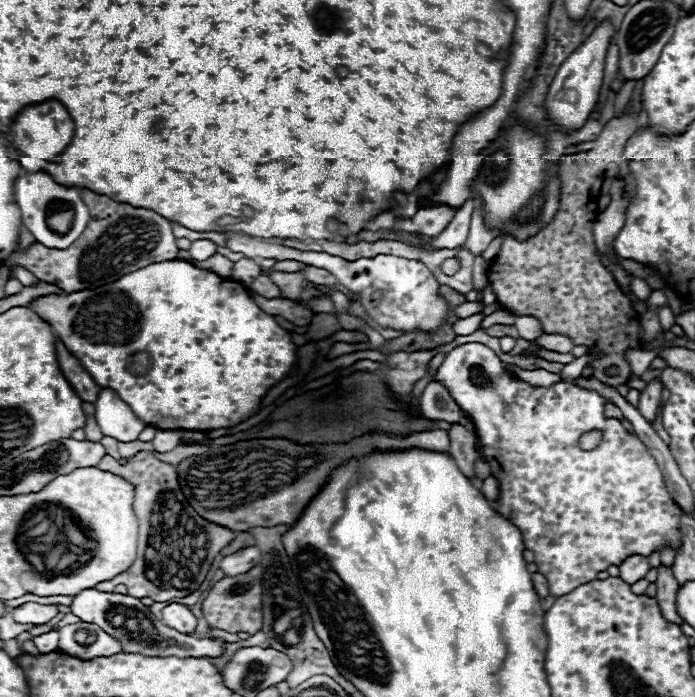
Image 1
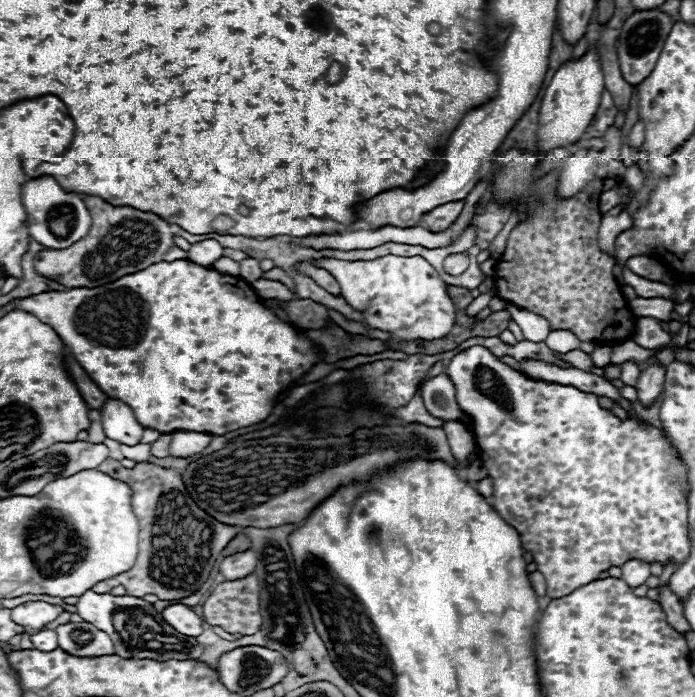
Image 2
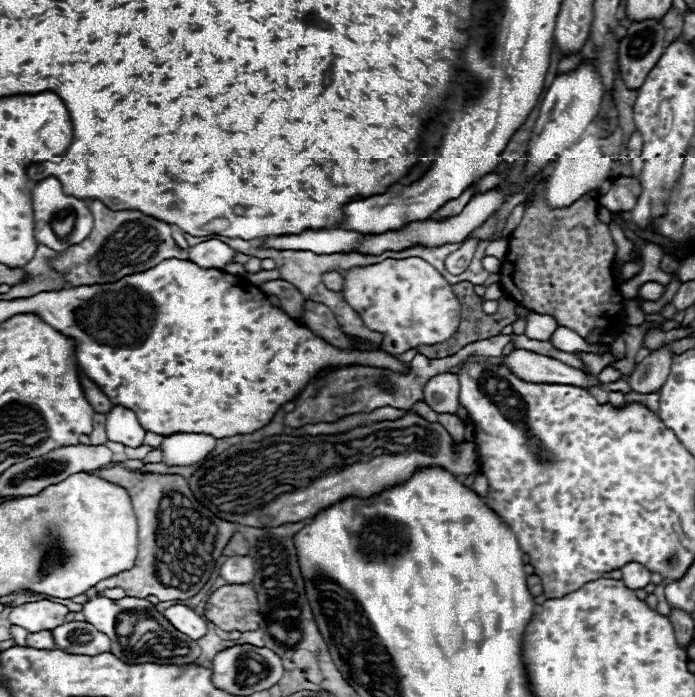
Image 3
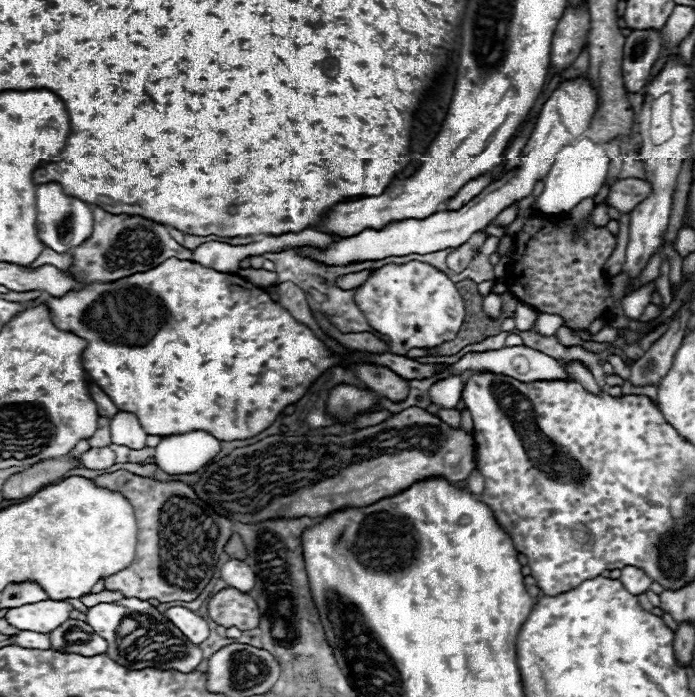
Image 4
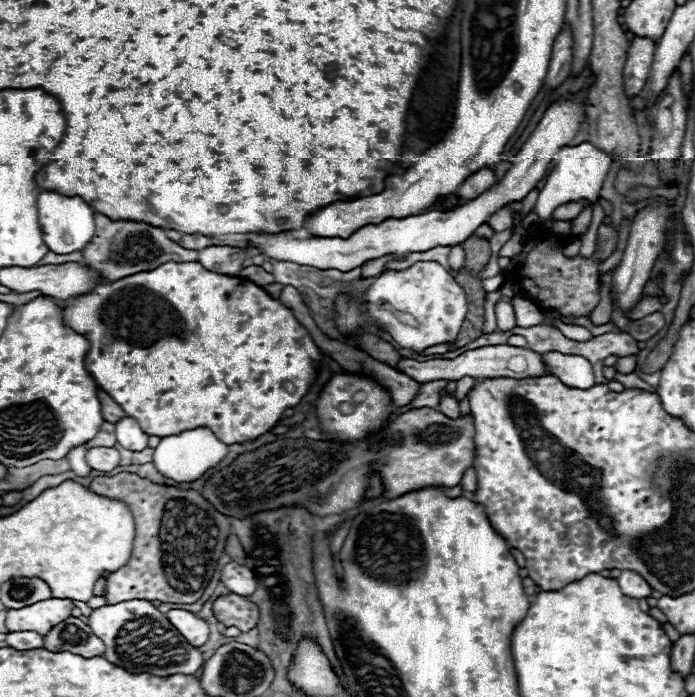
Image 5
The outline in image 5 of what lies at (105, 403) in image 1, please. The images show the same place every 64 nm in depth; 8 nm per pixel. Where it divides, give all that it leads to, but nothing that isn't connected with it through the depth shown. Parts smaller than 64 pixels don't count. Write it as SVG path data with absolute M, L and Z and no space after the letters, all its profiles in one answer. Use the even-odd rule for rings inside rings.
M124 416L124 422L116 424L116 442L126 450L140 452L148 446L148 434L142 432L140 424L134 418Z

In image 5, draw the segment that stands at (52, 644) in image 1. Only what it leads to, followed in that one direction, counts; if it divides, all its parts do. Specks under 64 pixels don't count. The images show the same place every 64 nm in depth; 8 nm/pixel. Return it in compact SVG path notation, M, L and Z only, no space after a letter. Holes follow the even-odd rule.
M10 632L6 634L6 646L14 650L34 650L34 648L42 648L44 640L36 632Z

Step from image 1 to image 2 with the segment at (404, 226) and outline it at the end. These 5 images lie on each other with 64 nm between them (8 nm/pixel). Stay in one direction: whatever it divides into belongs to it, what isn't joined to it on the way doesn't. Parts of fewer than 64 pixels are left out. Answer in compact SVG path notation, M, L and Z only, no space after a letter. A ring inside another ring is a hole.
M458 200L458 202L448 202L448 204L442 204L438 206L436 210L424 214L422 222L426 224L426 228L430 232L440 232L440 230L446 230L462 212L464 208L464 202L466 200Z

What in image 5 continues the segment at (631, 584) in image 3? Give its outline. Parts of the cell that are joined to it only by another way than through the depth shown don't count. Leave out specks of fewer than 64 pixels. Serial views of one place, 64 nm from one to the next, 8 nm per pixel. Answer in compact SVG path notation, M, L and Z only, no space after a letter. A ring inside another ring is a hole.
M624 570L620 576L618 576L618 584L620 584L620 590L630 596L630 598L648 598L652 596L652 588L644 582L644 578L640 578L636 572L630 572L630 570Z

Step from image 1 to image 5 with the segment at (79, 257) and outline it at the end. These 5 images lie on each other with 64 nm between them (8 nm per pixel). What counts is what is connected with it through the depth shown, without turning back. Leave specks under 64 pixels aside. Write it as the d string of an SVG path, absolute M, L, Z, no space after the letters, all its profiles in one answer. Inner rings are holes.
M94 214L96 218L96 234L92 242L82 250L84 252L84 266L92 266L100 270L106 282L120 280L130 274L148 272L158 268L164 262L198 262L196 250L186 250L166 238L162 228L148 226L144 222L126 222L126 220L110 220L104 214ZM110 240L110 242L108 242Z

